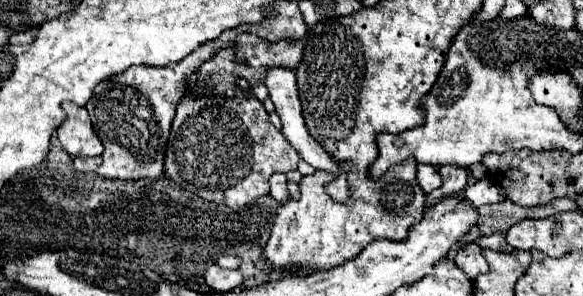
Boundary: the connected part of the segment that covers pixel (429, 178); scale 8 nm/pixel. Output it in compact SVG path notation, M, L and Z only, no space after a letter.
M418 164L418 184L422 186L422 190L426 194L440 188L442 186L442 176L440 176L438 168L432 166L432 164Z

